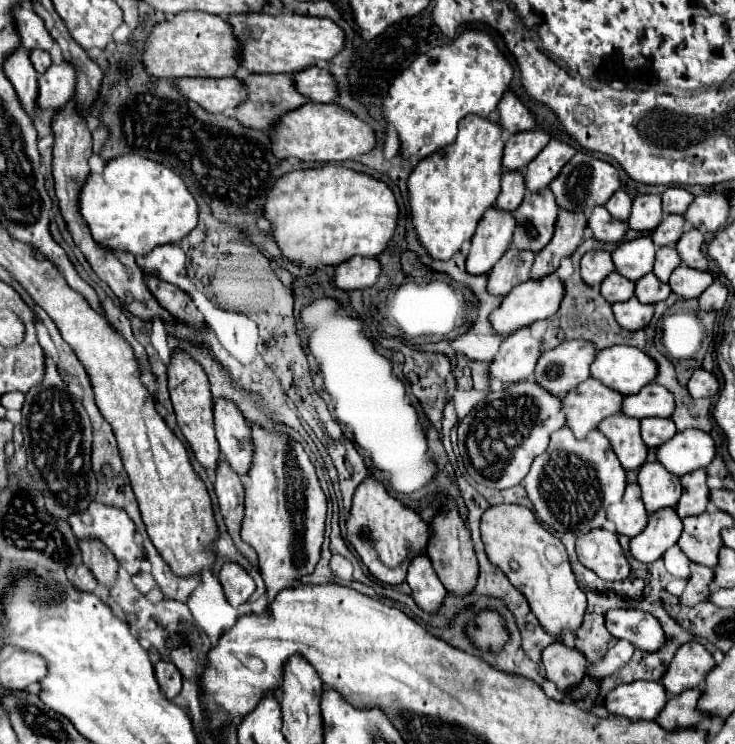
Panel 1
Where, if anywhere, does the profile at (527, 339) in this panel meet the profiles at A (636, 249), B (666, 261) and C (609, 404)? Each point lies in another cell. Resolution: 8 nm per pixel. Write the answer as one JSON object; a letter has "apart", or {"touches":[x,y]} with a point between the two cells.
{"A":"apart","B":"apart","C":"apart"}

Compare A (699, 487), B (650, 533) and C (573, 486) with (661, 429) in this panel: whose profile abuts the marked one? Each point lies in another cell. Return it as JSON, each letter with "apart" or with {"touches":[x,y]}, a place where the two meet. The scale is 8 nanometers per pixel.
{"A":"apart","B":"apart","C":"apart"}

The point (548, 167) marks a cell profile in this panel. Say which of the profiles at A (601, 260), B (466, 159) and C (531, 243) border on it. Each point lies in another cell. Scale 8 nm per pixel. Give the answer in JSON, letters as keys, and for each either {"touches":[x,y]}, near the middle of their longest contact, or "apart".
{"A":"apart","B":"apart","C":{"touches":[538,190]}}

